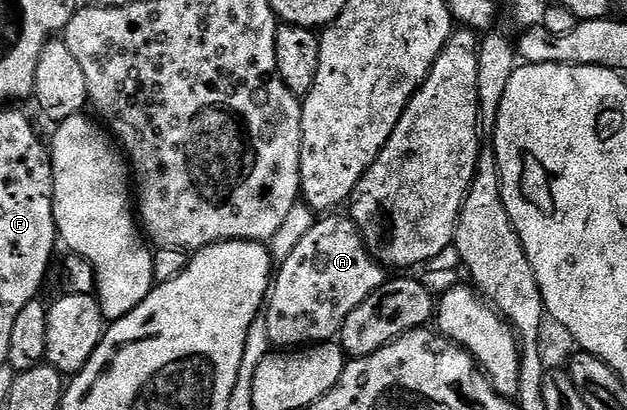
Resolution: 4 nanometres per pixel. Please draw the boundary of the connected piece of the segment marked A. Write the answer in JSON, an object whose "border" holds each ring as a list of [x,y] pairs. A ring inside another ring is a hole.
{"border":[[[330,213],[310,227],[298,239],[298,244],[291,249],[277,268],[272,279],[270,294],[264,304],[264,323],[266,335],[278,349],[301,349],[315,343],[329,343],[339,338],[344,321],[364,297],[376,293],[380,285],[388,278],[387,268],[370,255],[366,242],[353,219],[342,213]]]}

